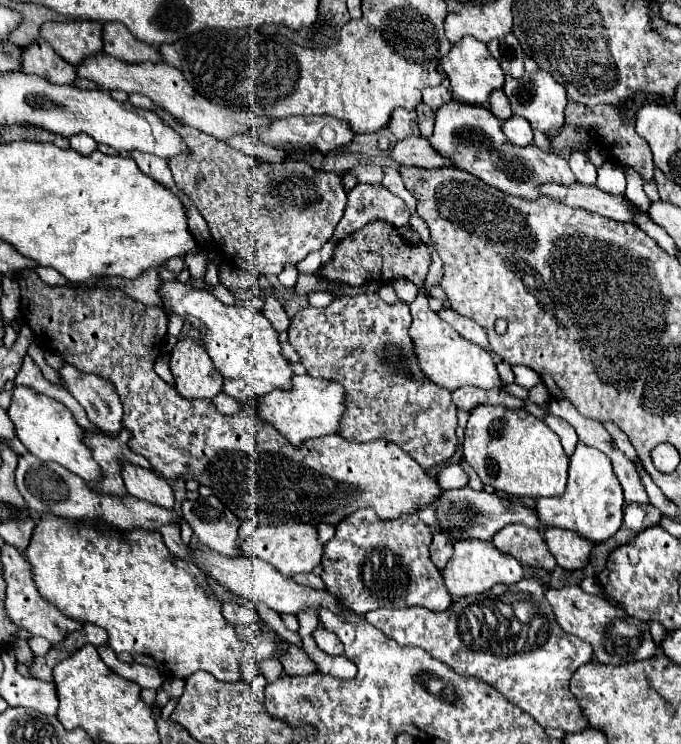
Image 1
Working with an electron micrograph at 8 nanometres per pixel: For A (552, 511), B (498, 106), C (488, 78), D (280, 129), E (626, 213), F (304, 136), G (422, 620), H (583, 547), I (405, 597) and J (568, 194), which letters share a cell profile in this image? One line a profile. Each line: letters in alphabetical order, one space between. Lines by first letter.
A
B
C
D F
E J
G
H
I

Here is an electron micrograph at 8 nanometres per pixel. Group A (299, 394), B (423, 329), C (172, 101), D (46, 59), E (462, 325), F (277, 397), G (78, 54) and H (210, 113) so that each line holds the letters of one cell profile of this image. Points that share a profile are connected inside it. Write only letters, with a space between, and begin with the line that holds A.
A F
B
C H
D
E
G

